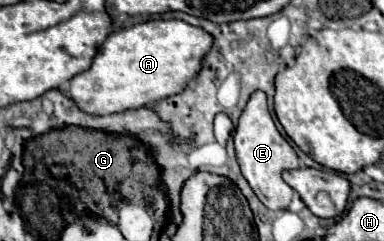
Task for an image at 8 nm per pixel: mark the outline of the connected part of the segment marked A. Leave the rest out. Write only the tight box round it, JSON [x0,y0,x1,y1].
[69,20,213,116]

